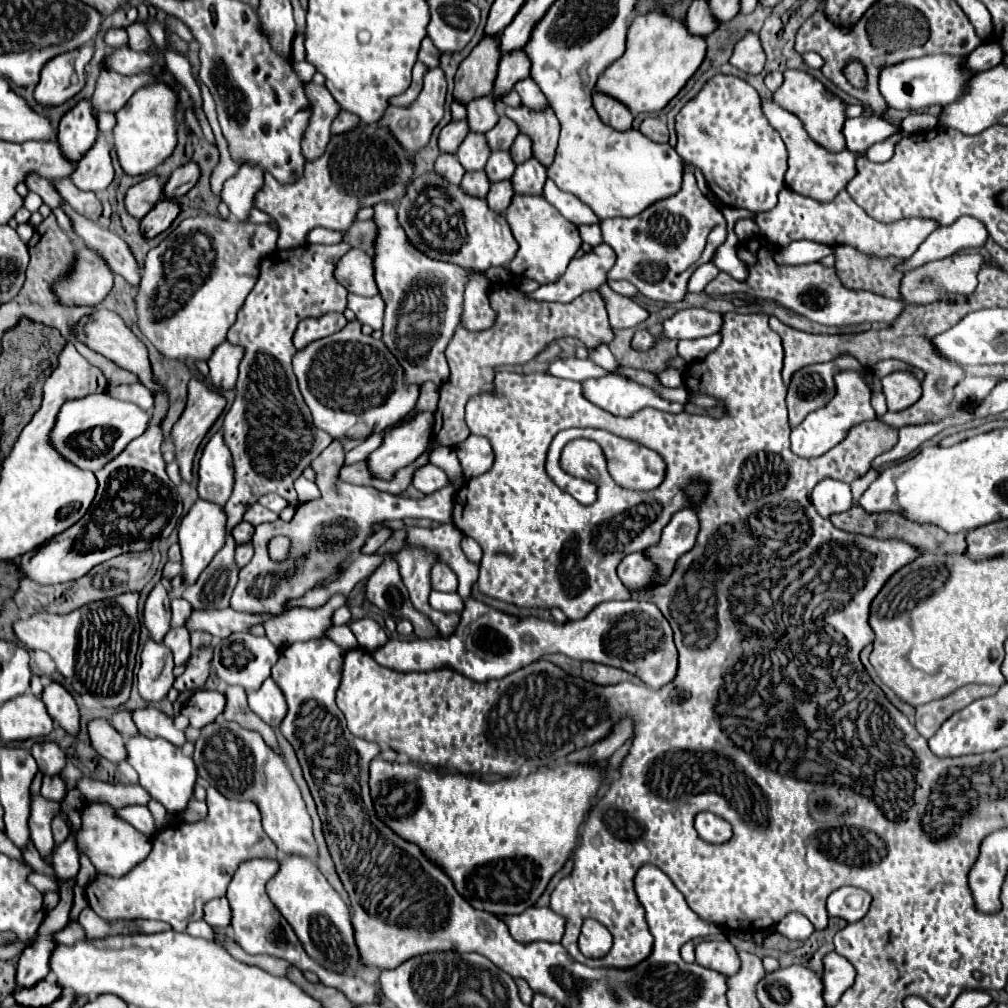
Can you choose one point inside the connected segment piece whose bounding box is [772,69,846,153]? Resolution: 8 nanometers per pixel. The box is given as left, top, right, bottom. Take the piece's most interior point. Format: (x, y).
(822, 113)

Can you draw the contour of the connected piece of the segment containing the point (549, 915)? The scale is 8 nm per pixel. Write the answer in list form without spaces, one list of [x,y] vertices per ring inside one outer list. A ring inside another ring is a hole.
[[[530,907],[520,915],[498,915],[500,921],[508,925],[510,935],[518,943],[548,941],[558,943],[564,933],[564,919],[556,915],[550,907]]]

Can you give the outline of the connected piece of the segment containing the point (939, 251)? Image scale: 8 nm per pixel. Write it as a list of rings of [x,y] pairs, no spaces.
[[[960,217],[954,225],[938,227],[934,233],[926,237],[926,241],[918,247],[918,251],[898,265],[900,273],[908,273],[918,265],[926,265],[928,261],[950,257],[960,249],[982,247],[988,238],[986,227],[972,217]]]

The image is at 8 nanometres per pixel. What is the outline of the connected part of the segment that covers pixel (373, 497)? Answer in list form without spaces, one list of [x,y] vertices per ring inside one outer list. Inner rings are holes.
[[[334,439],[314,461],[312,461],[312,469],[316,471],[316,485],[320,489],[320,499],[314,501],[306,501],[296,509],[296,515],[292,517],[292,521],[274,521],[274,523],[262,523],[256,527],[256,533],[252,537],[252,545],[254,545],[254,557],[252,561],[240,569],[238,573],[238,583],[236,589],[232,593],[230,599],[230,607],[232,609],[240,609],[240,613],[266,613],[266,615],[278,615],[282,613],[286,601],[290,599],[298,599],[304,597],[304,593],[308,593],[310,589],[318,587],[324,579],[330,577],[336,579],[334,573],[338,573],[342,567],[346,567],[354,553],[358,553],[364,543],[370,539],[370,535],[376,531],[376,527],[386,520],[403,520],[405,518],[426,518],[436,521],[436,523],[450,523],[452,521],[452,507],[454,507],[454,493],[458,493],[460,485],[454,479],[448,479],[448,485],[436,493],[430,493],[418,501],[414,499],[406,499],[402,495],[392,495],[392,493],[382,493],[374,487],[358,487],[358,485],[350,485],[350,483],[342,483],[336,479],[340,467],[344,465],[344,447],[338,439]],[[284,535],[290,539],[290,555],[284,561],[286,565],[278,565],[276,561],[282,561],[286,557],[286,547],[288,547],[288,539],[278,537]]]

